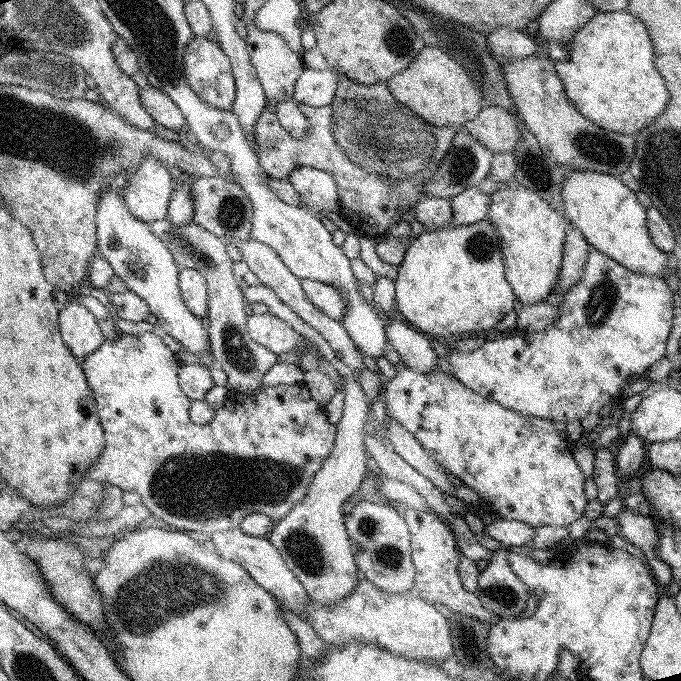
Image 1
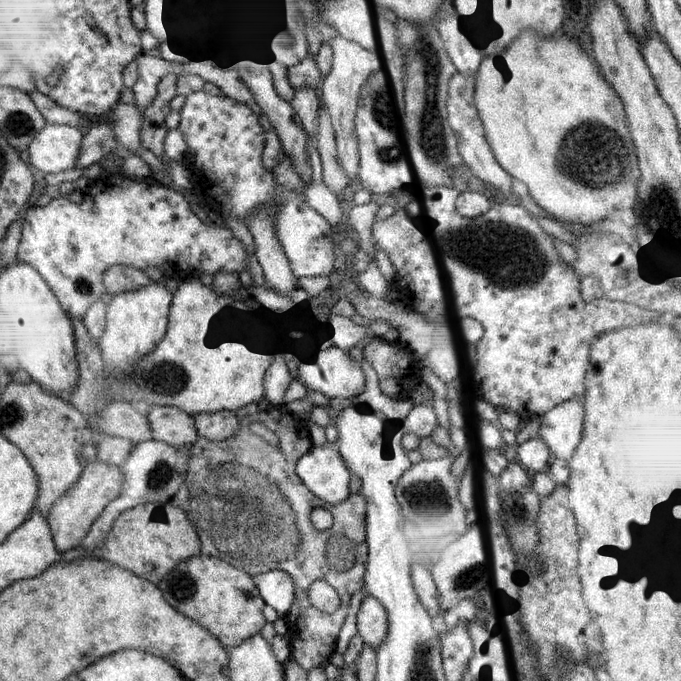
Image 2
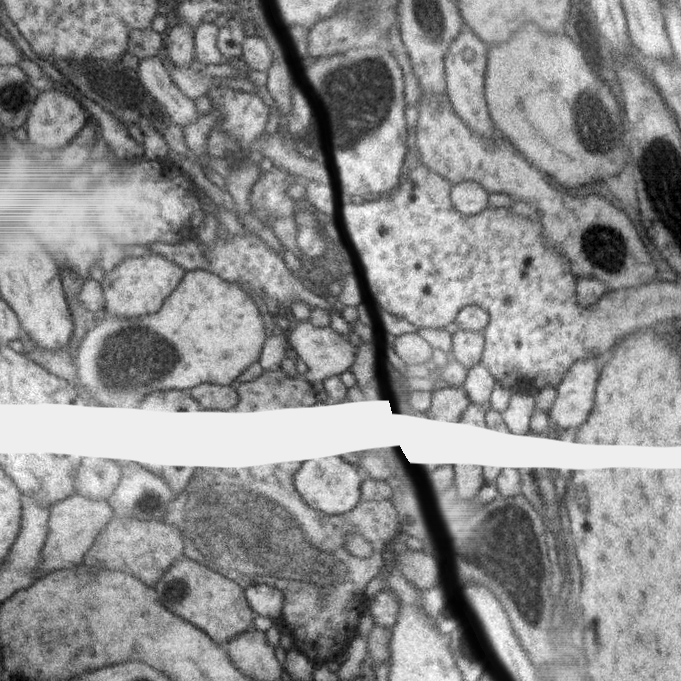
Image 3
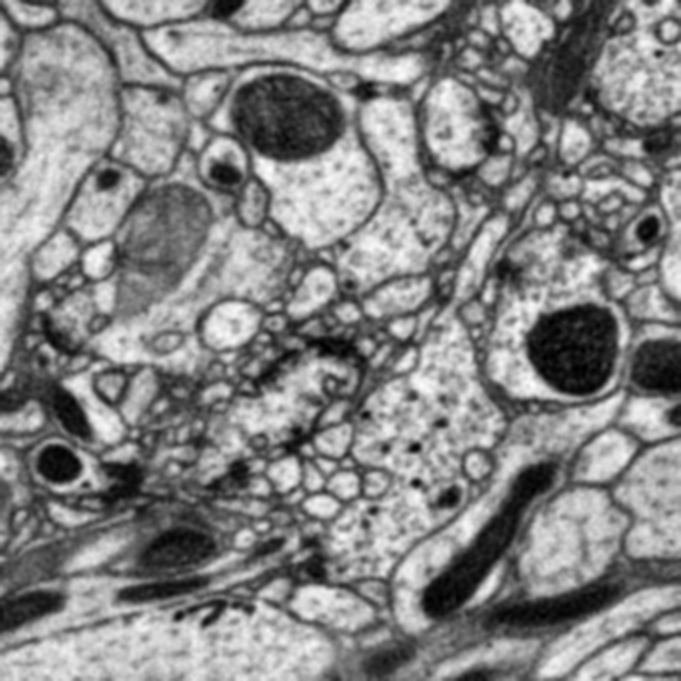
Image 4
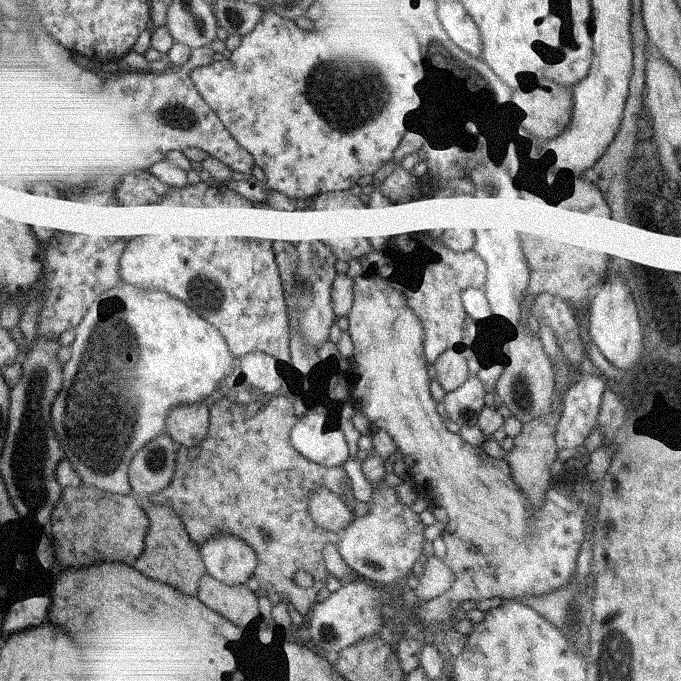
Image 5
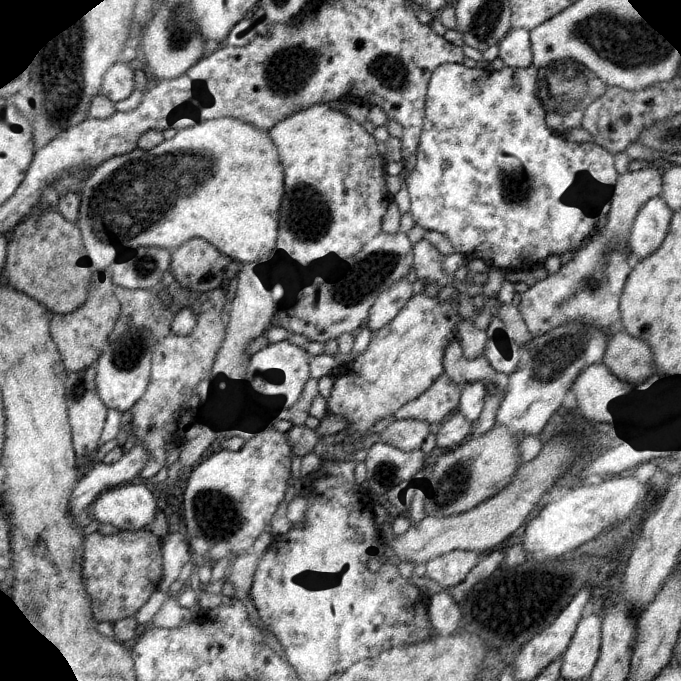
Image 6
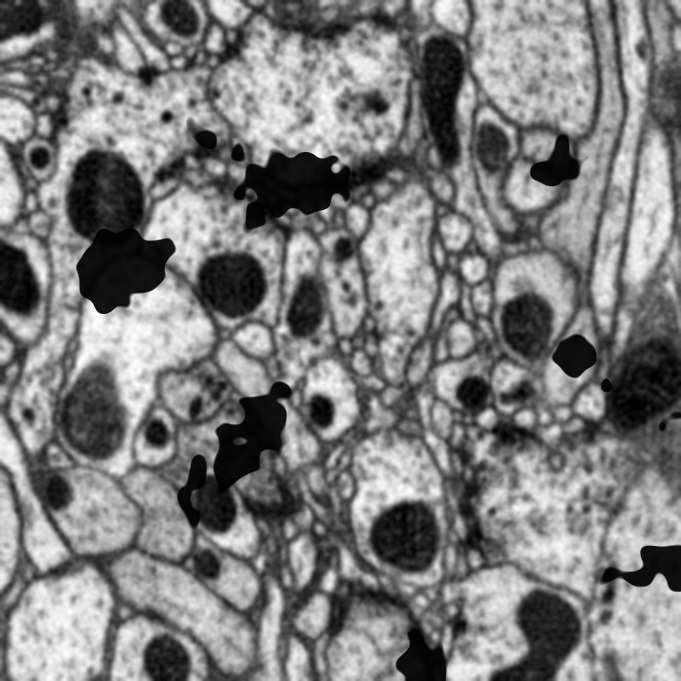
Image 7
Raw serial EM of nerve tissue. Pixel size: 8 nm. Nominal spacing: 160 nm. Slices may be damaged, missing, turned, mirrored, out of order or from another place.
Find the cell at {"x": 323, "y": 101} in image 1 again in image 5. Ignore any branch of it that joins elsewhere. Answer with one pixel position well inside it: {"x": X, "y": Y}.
{"x": 228, "y": 559}

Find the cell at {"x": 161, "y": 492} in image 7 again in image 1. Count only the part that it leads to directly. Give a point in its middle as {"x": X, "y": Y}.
{"x": 363, "y": 36}

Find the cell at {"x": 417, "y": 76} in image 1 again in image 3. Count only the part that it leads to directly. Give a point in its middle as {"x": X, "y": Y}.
{"x": 146, "y": 548}

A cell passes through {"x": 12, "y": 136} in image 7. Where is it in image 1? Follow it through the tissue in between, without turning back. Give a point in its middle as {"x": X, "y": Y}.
{"x": 659, "y": 418}

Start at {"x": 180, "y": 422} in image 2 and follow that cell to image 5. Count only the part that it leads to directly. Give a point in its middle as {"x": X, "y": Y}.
{"x": 154, "y": 468}

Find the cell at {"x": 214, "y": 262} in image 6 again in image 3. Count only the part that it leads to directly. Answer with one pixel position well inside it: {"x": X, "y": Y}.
{"x": 217, "y": 397}

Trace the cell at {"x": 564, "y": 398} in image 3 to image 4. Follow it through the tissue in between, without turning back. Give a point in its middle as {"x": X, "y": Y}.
{"x": 336, "y": 608}

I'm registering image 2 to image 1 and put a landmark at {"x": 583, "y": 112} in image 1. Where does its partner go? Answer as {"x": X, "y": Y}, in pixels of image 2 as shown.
{"x": 38, "y": 468}

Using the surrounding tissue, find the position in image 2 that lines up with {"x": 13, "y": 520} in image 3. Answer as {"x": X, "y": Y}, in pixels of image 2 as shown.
{"x": 13, "y": 500}

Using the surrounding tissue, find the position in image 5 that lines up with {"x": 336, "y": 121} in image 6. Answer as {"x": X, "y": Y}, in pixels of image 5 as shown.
{"x": 171, "y": 190}

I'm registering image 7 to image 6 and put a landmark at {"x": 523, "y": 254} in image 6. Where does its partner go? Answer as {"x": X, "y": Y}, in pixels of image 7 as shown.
{"x": 392, "y": 145}

